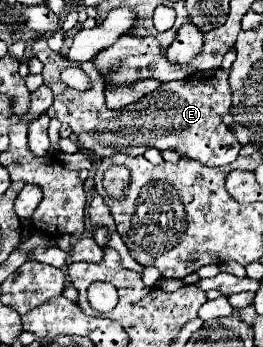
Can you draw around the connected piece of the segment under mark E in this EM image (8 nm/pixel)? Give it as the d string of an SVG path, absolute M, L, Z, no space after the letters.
M46 37L36 39L32 51L44 63L44 85L48 85L54 93L54 103L46 111L48 117L56 117L58 121L66 123L78 135L78 143L86 151L92 151L96 157L110 157L112 153L140 155L150 147L156 147L160 151L178 149L182 156L200 161L208 167L228 165L238 157L240 143L232 135L232 131L222 125L222 117L232 105L228 71L208 69L194 73L192 77L186 77L182 81L162 83L160 89L144 95L140 101L112 111L104 103L104 81L90 61L80 63L78 67L88 73L94 87L90 91L76 91L64 85L60 79L60 71L74 63L64 59L60 53L54 53L46 45Z

